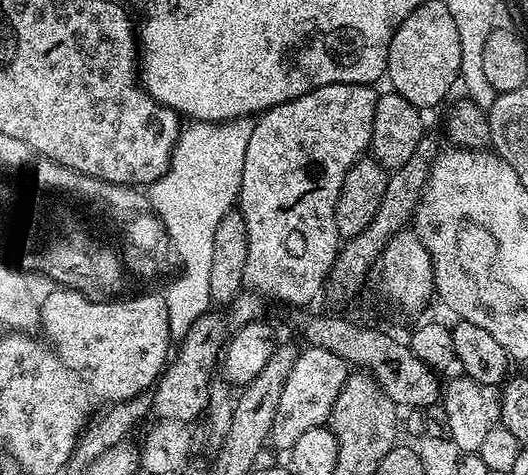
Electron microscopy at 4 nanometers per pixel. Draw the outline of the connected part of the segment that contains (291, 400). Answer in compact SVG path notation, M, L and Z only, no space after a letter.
M322 346L303 348L299 357L293 362L293 370L289 370L289 378L285 378L285 387L281 389L281 398L277 402L277 414L273 414L270 443L283 450L290 450L293 442L314 428L324 427L331 419L331 411L337 402L337 394L341 394L341 386L349 375L349 365L335 352L325 350Z

